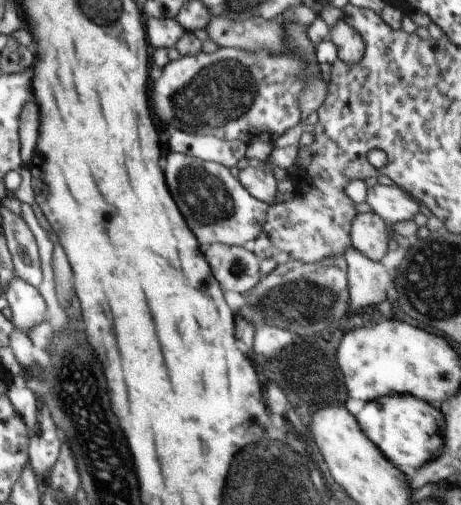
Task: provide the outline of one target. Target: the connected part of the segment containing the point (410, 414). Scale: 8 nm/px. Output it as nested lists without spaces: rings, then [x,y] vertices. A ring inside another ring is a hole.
[[[393,394],[370,400],[354,417],[363,434],[394,467],[410,472],[442,453],[444,418],[441,411],[410,394]]]

